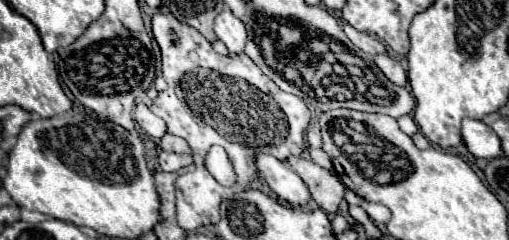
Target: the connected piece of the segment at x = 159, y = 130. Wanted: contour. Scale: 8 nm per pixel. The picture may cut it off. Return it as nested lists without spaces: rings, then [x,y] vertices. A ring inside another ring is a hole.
[[[139,103],[139,105],[135,107],[133,119],[135,119],[137,125],[143,129],[143,133],[147,133],[149,137],[153,137],[155,141],[159,141],[159,139],[167,133],[165,121],[163,121],[161,117],[157,117],[155,113],[151,113],[151,109],[149,109],[145,103]]]

